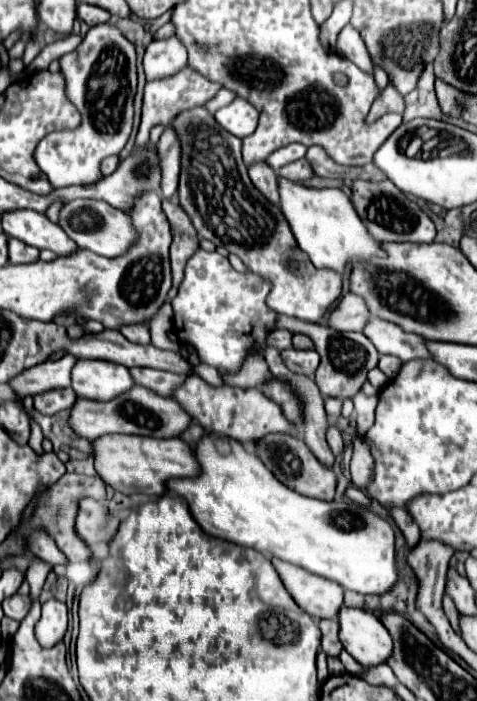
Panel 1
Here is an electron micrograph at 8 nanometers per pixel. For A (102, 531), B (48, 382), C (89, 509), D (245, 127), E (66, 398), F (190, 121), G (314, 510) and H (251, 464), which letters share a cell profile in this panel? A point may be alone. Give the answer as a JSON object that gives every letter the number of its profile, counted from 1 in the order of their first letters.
{"A":1,"B":2,"C":1,"D":3,"E":4,"F":5,"G":6,"H":6}

